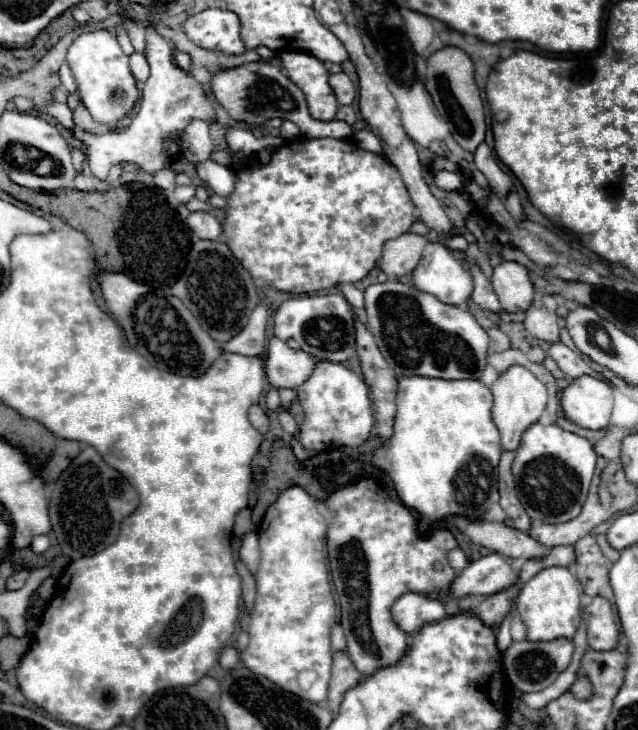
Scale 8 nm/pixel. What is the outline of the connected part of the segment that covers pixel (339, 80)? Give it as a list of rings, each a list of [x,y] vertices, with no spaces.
[[[331,73],[329,77],[329,85],[333,89],[333,93],[337,95],[339,105],[351,105],[351,101],[355,99],[355,85],[349,79],[347,73]]]

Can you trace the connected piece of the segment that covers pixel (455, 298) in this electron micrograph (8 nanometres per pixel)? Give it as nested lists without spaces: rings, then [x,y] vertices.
[[[427,243],[423,257],[419,261],[419,265],[415,267],[415,271],[411,271],[411,285],[419,291],[427,291],[429,295],[435,295],[441,303],[447,305],[455,305],[461,307],[469,301],[471,291],[473,291],[473,279],[471,275],[465,271],[463,267],[465,255],[461,251],[451,251],[447,245],[443,243]]]

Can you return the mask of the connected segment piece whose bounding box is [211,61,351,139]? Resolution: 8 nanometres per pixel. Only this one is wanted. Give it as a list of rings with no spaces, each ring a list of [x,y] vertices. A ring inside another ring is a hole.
[[[255,61],[255,63],[243,63],[235,69],[221,69],[211,75],[211,89],[215,91],[217,103],[229,113],[231,119],[237,123],[251,123],[255,127],[265,127],[267,121],[279,117],[279,119],[289,119],[299,125],[301,133],[305,137],[333,137],[333,139],[345,139],[351,137],[351,125],[345,121],[317,121],[309,115],[307,101],[303,91],[275,65],[265,63],[265,61]]]

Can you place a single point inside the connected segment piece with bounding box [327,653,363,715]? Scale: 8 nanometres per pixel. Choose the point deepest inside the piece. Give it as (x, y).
(345, 676)

